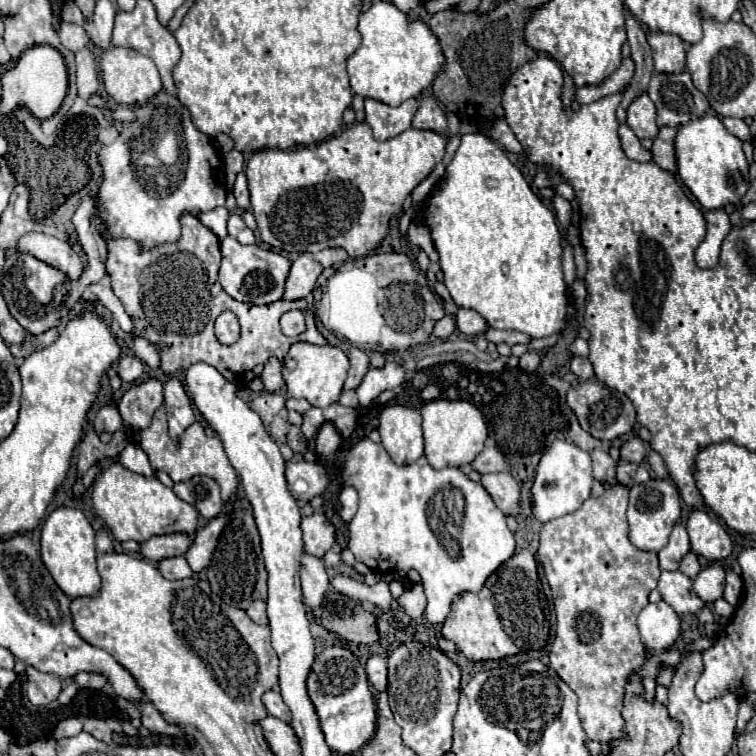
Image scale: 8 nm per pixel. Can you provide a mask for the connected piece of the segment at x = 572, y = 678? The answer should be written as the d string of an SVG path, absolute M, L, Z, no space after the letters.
M616 484L598 498L590 496L576 512L544 524L538 546L538 558L550 584L556 610L556 638L550 648L550 666L578 694L578 714L588 738L602 744L610 744L624 736L622 706L626 684L646 660L646 648L640 640L636 618L648 604L648 594L656 588L660 578L658 554L638 550L628 538L626 508L628 488Z

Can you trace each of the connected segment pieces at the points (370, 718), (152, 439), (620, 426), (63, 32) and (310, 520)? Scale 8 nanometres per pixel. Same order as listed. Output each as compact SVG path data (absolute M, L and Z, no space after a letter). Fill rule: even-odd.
M332 646L316 654L306 678L306 688L330 750L338 754L352 754L368 744L376 730L376 706L366 680L366 670L350 650Z
M164 406L156 410L152 424L148 430L140 430L136 432L136 444L148 454L148 460L152 464L152 468L166 472L174 482L180 480L190 480L192 476L208 476L212 480L218 482L220 490L222 490L222 500L230 502L240 486L240 478L236 474L236 470L230 466L222 442L216 436L208 436L204 426L200 422L194 422L180 438L180 446L176 446L170 438L168 438L168 426L166 426L166 410Z
M596 380L584 382L578 388L568 392L568 406L576 412L580 426L598 440L614 440L632 432L636 424L636 410L626 394L610 392L606 386L600 386ZM590 398L590 400L588 400Z
M62 22L58 28L58 36L60 36L62 46L72 52L78 52L80 48L88 46L88 42L90 42L86 30L78 24L72 24L72 22Z
M312 514L302 520L302 536L304 536L304 552L322 558L326 550L334 544L334 526L326 520L324 514Z

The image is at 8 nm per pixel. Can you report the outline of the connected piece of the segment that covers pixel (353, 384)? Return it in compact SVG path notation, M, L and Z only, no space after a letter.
M340 342L338 344L344 354L350 358L350 370L348 370L348 378L344 382L344 390L356 390L364 378L364 374L370 370L370 360L368 360L368 354L354 348L352 344L344 344Z

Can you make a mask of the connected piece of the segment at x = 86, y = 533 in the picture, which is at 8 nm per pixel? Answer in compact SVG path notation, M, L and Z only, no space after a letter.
M60 506L56 508L42 526L40 536L40 556L54 582L64 590L66 596L78 598L80 594L92 594L100 586L100 576L96 574L96 550L94 550L96 532L78 508Z

